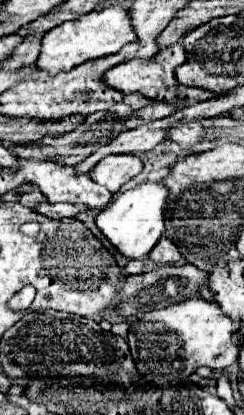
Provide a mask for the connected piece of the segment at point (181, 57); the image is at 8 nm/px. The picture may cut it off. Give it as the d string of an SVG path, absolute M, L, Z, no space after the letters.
M181 42L167 46L165 50L159 50L153 58L149 60L127 60L115 68L111 68L103 78L109 86L113 86L115 90L121 90L125 94L129 92L141 92L145 98L153 98L153 100L161 100L161 102L191 102L191 88L185 88L177 82L175 78L175 70L187 62L187 52L183 48Z

